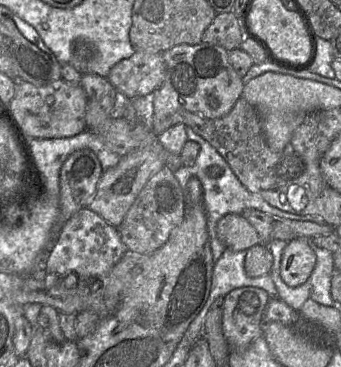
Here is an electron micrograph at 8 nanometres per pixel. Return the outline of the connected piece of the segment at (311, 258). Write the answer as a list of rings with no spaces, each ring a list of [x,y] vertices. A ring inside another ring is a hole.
[[[297,237],[289,241],[283,250],[280,274],[289,287],[303,285],[313,273],[317,257],[308,245],[309,237]]]

